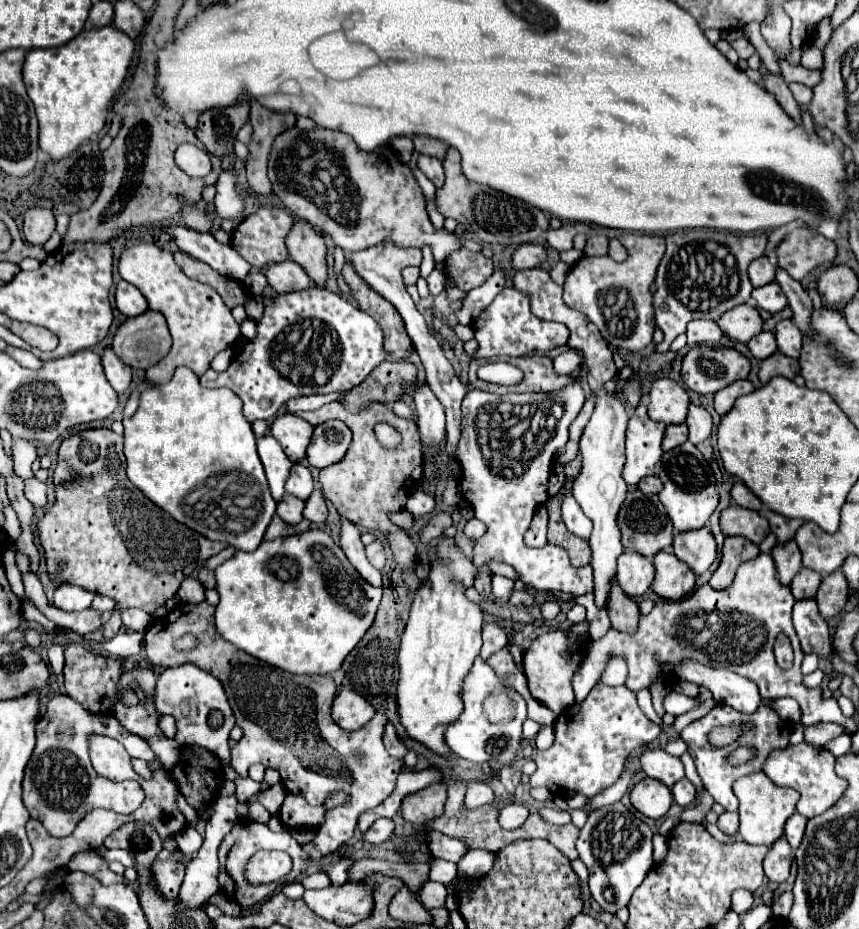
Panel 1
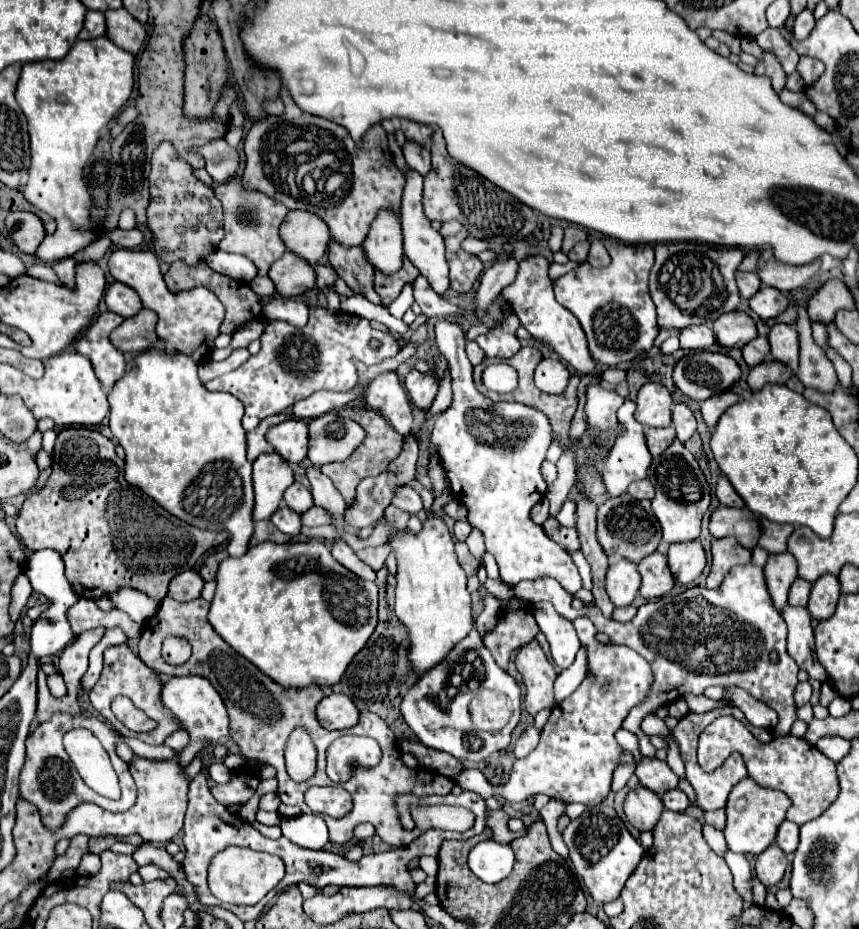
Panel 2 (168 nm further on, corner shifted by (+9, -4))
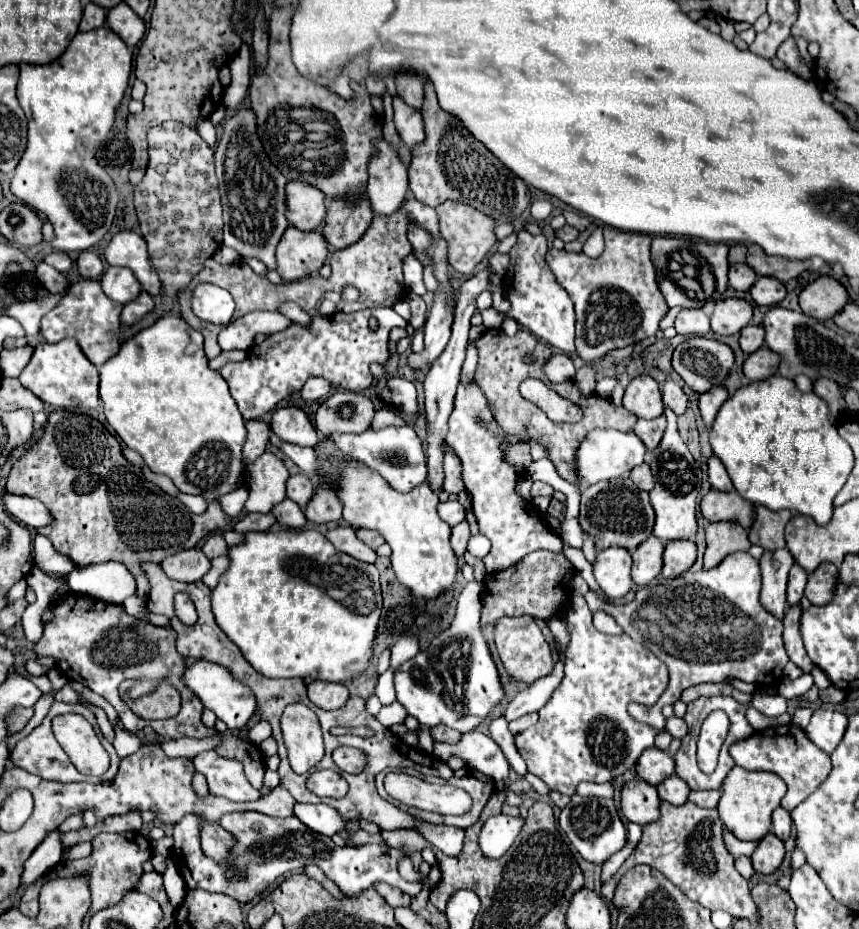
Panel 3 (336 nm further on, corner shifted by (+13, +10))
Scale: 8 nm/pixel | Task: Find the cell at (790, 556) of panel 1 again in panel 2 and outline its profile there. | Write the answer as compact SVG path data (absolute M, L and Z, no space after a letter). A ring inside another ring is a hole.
M790 552L768 556L768 562L764 566L764 576L766 576L768 592L772 596L774 606L782 610L788 600L790 584L798 578L794 556Z

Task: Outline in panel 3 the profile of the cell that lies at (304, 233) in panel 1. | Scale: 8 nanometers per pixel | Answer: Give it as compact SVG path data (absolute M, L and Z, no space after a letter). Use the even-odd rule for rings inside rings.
M290 180L286 184L286 218L300 230L320 230L326 216L326 196L306 182Z

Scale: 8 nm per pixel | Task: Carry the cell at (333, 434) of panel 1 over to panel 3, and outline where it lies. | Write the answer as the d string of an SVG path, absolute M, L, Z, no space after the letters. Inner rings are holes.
M340 390L328 396L316 412L316 430L322 434L332 432L364 432L374 418L374 404L364 394L350 394Z

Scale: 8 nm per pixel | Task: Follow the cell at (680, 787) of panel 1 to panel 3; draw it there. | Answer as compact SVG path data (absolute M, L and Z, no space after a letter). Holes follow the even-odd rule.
M672 774L670 778L666 778L660 786L658 786L658 794L662 800L670 802L670 804L684 804L688 800L688 794L690 794L690 788L688 784L678 778L676 774Z

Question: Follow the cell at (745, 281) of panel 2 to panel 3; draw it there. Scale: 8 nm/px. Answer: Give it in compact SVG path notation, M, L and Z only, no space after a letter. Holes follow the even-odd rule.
M734 264L730 266L730 272L728 272L728 284L738 290L738 292L746 292L750 290L750 286L754 284L756 280L756 274L754 270L748 266L748 264Z

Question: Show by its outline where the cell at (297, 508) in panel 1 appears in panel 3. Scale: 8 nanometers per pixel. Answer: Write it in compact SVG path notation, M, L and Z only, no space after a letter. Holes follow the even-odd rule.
M288 498L284 502L280 502L278 506L274 506L272 514L286 528L302 528L302 526L306 526L306 516L304 516L302 508L296 502L288 500Z

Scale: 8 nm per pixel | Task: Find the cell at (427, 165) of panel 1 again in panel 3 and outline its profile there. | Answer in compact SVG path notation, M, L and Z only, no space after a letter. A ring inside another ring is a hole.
M394 96L394 126L402 138L402 142L412 148L424 140L424 124L420 110L414 110L402 102L402 98Z

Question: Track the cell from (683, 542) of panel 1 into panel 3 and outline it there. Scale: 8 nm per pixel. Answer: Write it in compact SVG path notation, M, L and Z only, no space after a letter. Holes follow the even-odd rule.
M680 540L680 542L668 542L666 544L666 556L664 556L664 568L662 578L676 578L684 574L696 560L696 544L692 540Z

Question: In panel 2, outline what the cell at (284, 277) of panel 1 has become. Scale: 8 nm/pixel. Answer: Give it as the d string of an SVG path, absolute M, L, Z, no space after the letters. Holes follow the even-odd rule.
M284 252L284 256L272 264L268 276L276 286L276 294L282 298L300 296L316 282L314 266L310 266L292 252Z

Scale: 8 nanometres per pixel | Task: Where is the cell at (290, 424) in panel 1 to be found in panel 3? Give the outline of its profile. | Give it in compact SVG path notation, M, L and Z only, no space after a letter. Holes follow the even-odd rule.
M286 406L286 408L276 410L272 414L270 428L284 442L290 442L296 446L316 446L318 444L316 428L302 408Z

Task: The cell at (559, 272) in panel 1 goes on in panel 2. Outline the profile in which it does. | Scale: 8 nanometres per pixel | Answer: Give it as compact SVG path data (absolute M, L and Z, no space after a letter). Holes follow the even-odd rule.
M572 262L572 264L550 264L550 270L548 270L548 276L552 278L552 282L554 280L558 280L562 274L566 274L566 272L570 272L572 268L576 268L578 266L578 262Z

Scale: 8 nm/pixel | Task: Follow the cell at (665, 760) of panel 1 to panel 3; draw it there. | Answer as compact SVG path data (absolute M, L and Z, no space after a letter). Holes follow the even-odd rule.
M650 748L650 750L642 752L642 756L636 764L636 772L648 784L658 786L662 780L666 780L668 776L674 774L674 760L670 754L662 752L658 748Z

